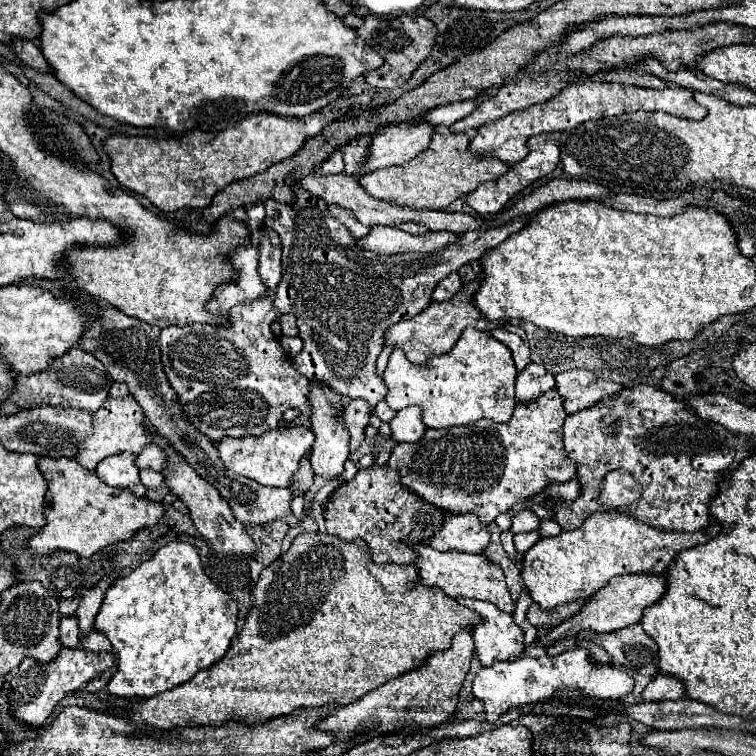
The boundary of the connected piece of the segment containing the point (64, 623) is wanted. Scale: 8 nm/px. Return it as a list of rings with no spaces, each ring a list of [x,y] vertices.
[[[67,616],[67,618],[61,618],[61,644],[63,646],[69,646],[69,648],[75,648],[79,646],[79,622],[77,622],[77,616]]]

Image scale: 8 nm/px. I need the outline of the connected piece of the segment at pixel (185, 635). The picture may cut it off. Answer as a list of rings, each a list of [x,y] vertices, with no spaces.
[[[173,540],[159,548],[149,560],[137,566],[129,576],[115,580],[95,618],[95,628],[107,632],[117,652],[117,672],[109,680],[107,690],[117,698],[151,698],[177,684],[189,682],[199,670],[219,662],[237,632],[237,600],[231,594],[229,578],[215,580],[205,572],[199,548],[189,542]]]

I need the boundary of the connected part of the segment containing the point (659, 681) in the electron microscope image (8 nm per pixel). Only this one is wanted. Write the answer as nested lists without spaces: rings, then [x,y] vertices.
[[[657,674],[647,688],[643,690],[643,698],[647,702],[659,702],[659,700],[679,700],[685,696],[685,684],[671,676],[671,674]]]

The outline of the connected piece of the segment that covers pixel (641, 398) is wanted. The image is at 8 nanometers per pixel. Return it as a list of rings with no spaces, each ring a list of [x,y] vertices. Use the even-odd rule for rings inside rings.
[[[639,384],[633,388],[621,388],[619,396],[613,394],[611,398],[601,400],[601,404],[593,404],[585,410],[569,414],[565,420],[565,452],[577,466],[575,478],[579,480],[579,496],[573,502],[559,500],[555,502],[555,506],[553,498],[547,498],[551,504],[549,512],[563,530],[575,530],[583,524],[587,516],[603,510],[603,506],[597,504],[601,480],[609,470],[623,468],[631,472],[635,480],[639,480],[643,486],[641,498],[637,500],[637,504],[631,506],[637,520],[661,530],[695,532],[705,528],[709,522],[709,500],[717,494],[719,476],[723,476],[727,468],[735,470],[741,464],[741,460],[749,456],[751,442],[747,440],[747,436],[733,434],[721,424],[693,416],[691,408],[687,408],[685,402],[671,398],[667,392],[647,384]]]

